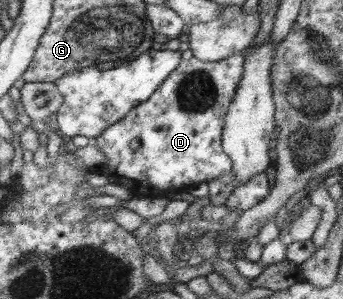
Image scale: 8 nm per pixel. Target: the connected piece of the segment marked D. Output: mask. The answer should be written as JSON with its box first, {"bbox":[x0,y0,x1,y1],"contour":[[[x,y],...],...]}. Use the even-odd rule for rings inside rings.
{"bbox":[93,52,245,196],"contour":[[[238,52],[223,61],[213,63],[202,62],[195,56],[181,62],[175,73],[152,98],[141,103],[120,122],[109,126],[103,134],[93,139],[99,151],[105,155],[105,162],[97,167],[96,171],[106,175],[110,183],[127,187],[136,196],[165,196],[171,189],[183,189],[231,172],[232,159],[223,148],[224,119],[244,75],[244,58],[245,56]],[[133,139],[140,141],[140,146],[135,150],[131,148]]]}

